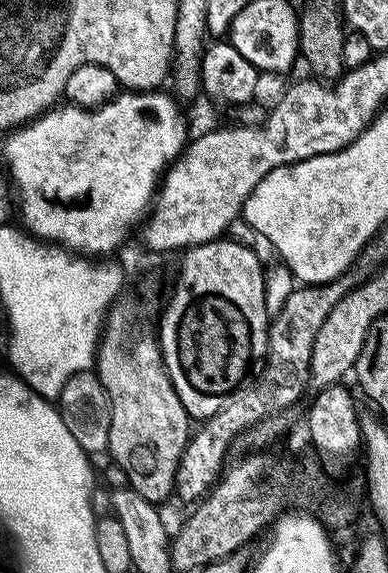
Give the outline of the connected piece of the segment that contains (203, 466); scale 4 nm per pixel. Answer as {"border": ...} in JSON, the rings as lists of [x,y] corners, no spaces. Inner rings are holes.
{"border":[[[347,272],[336,280],[325,282],[323,286],[299,285],[288,296],[284,308],[270,324],[270,339],[266,353],[266,366],[262,376],[249,388],[242,388],[227,401],[220,413],[205,419],[200,433],[193,435],[191,443],[182,454],[175,482],[175,495],[189,504],[199,501],[213,489],[213,485],[221,477],[222,466],[232,442],[244,431],[246,433],[273,415],[289,411],[293,402],[302,398],[306,385],[311,385],[310,361],[312,360],[312,344],[316,340],[316,332],[320,332],[320,324],[328,320],[328,312],[340,304],[340,300],[353,286],[358,285],[359,275]]]}

